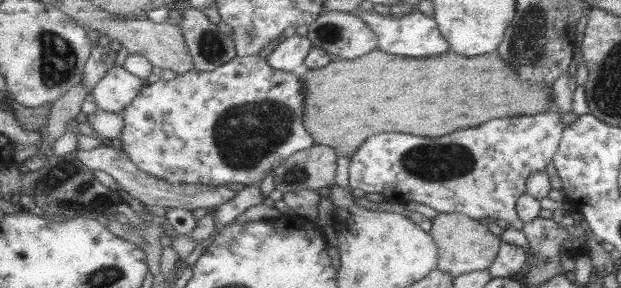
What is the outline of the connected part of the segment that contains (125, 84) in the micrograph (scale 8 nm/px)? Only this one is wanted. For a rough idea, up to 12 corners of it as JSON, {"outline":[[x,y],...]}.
{"outline":[[113,66],[93,88],[103,110],[121,113],[141,92],[141,77]]}

